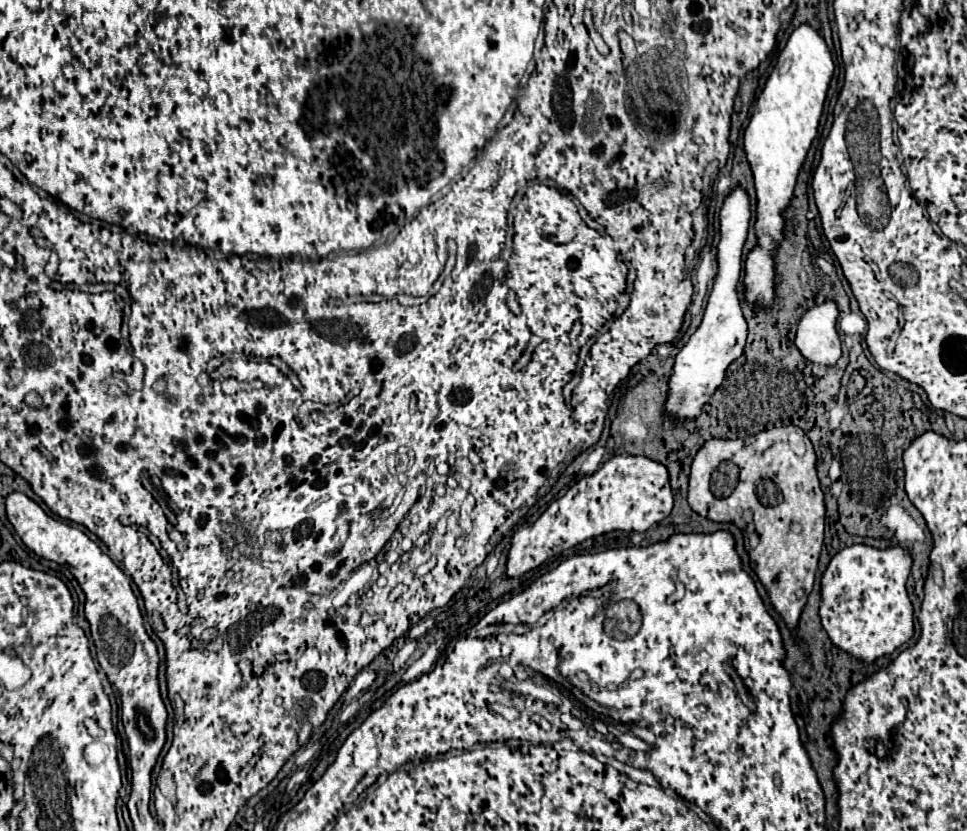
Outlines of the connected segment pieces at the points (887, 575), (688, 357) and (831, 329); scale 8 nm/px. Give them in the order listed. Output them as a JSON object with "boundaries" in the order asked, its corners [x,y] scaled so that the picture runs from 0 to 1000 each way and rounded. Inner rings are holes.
{"boundaries":[[[[884,655],[866,664],[849,693],[849,751],[859,773],[880,789],[901,797],[921,787],[944,765],[944,729],[936,700],[942,671],[934,659],[907,662]]],[[[760,226],[748,243],[744,267],[746,267],[746,289],[741,294],[741,315],[744,327],[729,368],[727,387],[713,407],[713,412],[702,421],[696,438],[696,450],[692,455],[692,472],[688,481],[688,503],[700,503],[704,508],[713,503],[721,503],[727,489],[735,481],[737,472],[746,465],[750,455],[752,440],[768,426],[770,407],[772,407],[772,387],[766,375],[766,366],[760,351],[764,330],[766,330],[766,303],[768,291],[775,277],[775,238],[772,231]]],[[[851,363],[835,373],[826,387],[822,416],[843,438],[861,440],[870,428],[870,412],[866,402],[866,368],[863,363]]]]}

